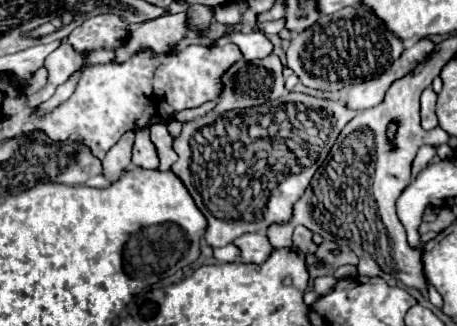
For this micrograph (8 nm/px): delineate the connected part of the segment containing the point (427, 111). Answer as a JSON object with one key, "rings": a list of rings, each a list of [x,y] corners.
{"rings":[[[427,88],[421,96],[421,126],[424,130],[431,130],[437,126],[435,100],[437,100],[437,94],[431,88]]]}

